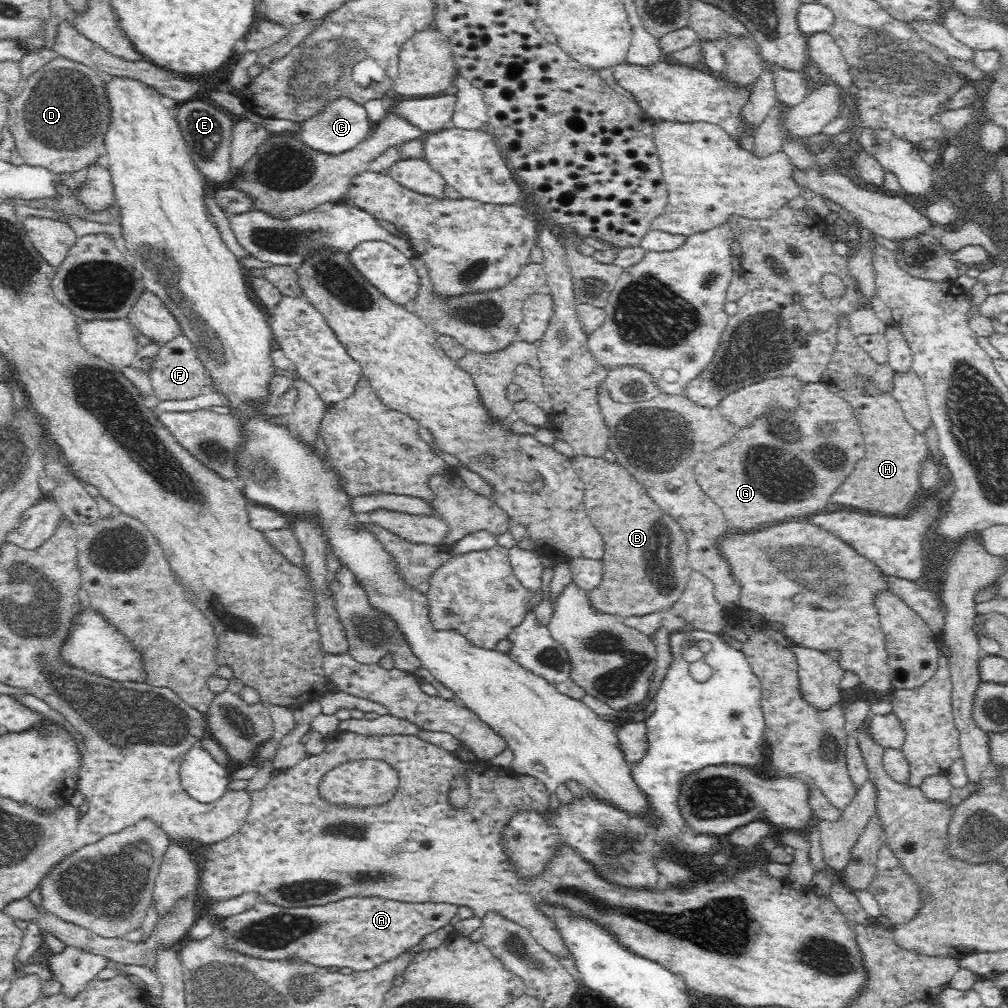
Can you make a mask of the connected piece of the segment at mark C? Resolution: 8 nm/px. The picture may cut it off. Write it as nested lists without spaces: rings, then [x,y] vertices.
[[[343,97],[342,100],[334,100],[334,104],[328,104],[316,116],[302,121],[302,128],[295,136],[312,151],[321,152],[323,155],[334,155],[340,154],[364,140],[371,131],[372,125],[373,123],[365,117],[361,104]]]

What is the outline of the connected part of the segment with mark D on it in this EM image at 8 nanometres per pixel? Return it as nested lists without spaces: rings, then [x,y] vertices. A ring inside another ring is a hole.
[[[65,56],[52,58],[40,70],[30,74],[27,82],[15,86],[12,104],[6,122],[13,134],[16,150],[26,164],[44,166],[54,172],[72,172],[88,168],[96,163],[99,155],[104,153],[103,133],[111,123],[111,108],[107,100],[106,84],[108,78],[93,68],[78,63]]]

